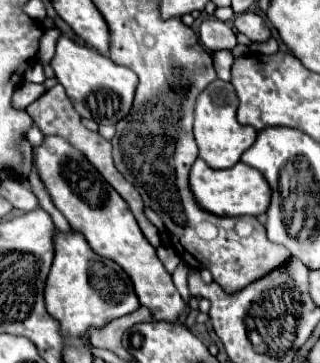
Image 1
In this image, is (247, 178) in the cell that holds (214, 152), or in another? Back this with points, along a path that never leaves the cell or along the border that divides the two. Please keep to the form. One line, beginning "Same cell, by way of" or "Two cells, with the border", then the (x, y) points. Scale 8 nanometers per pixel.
Two cells, with the border (198, 158), (203, 159), (209, 167), (218, 170), (234, 167), (240, 162)

